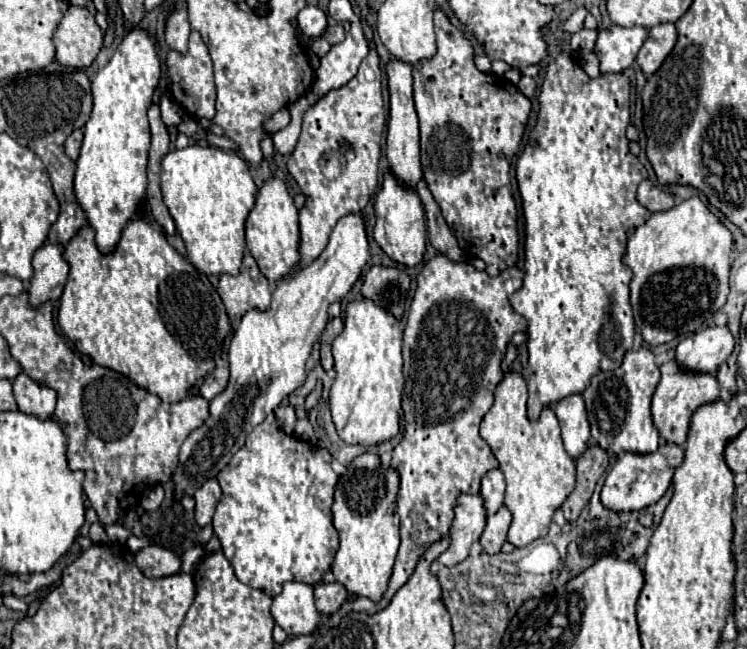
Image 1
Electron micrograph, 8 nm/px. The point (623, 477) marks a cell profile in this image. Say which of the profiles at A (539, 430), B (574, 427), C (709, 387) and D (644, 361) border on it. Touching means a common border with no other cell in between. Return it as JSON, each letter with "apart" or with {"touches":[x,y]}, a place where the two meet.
{"A":"apart","B":"apart","C":{"touches":[675,443]},"D":{"touches":[637,452]}}

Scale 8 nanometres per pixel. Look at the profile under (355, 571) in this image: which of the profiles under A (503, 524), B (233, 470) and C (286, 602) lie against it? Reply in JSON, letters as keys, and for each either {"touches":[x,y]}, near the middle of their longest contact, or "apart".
{"A":"apart","B":{"touches":[333,524]},"C":"apart"}

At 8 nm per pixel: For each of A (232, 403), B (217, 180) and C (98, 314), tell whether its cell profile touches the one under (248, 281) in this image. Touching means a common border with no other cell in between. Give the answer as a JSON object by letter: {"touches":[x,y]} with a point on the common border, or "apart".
{"A":{"touches":[259,308]},"B":{"touches":[239,268]},"C":{"touches":[222,303]}}

